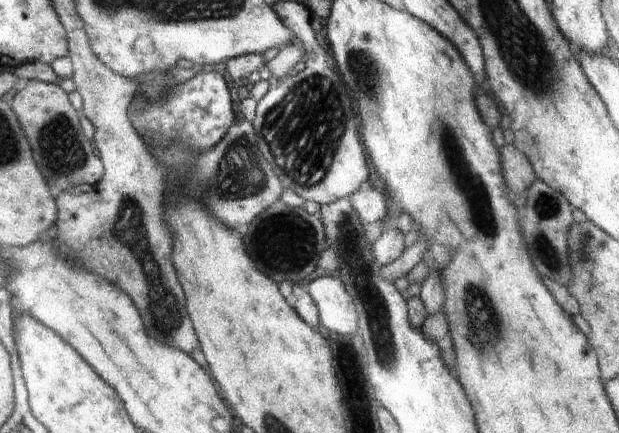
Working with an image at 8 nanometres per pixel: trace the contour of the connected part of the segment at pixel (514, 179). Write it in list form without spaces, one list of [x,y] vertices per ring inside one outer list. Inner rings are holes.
[[[504,146],[500,152],[502,152],[502,164],[504,164],[504,178],[512,192],[528,190],[532,182],[539,180],[534,174],[534,169],[530,168],[528,158],[518,148]]]

